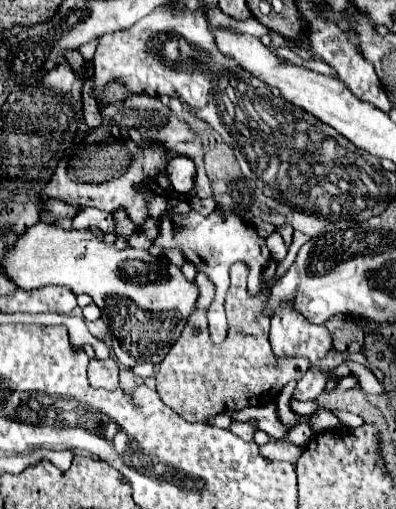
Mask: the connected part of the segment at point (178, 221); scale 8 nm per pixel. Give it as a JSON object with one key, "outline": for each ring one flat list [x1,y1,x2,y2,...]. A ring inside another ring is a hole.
{"outline":[[192,209,190,213,164,213,160,217,160,233,152,245,162,247,162,249,180,251,184,255,184,261,192,263,196,267,196,271,204,273,214,283,216,295,208,309,208,331,210,331,212,343,220,345,222,339,226,339,226,335,228,335,228,323,224,317,224,295,230,285,230,277,228,277,230,265,234,265,236,261,244,261,246,265,250,265,248,289,250,289,250,297,256,297,262,289,262,281,260,281,262,269,270,261,266,241,262,237,258,237,252,223,246,225,246,221,234,213,214,211,208,217,204,217]]}

